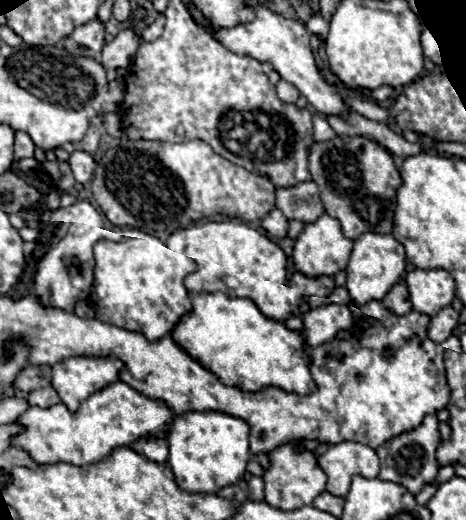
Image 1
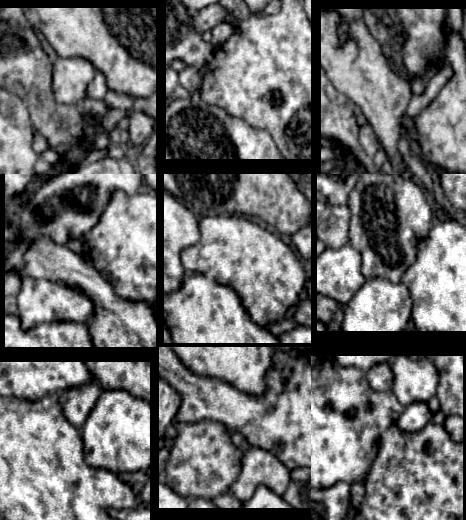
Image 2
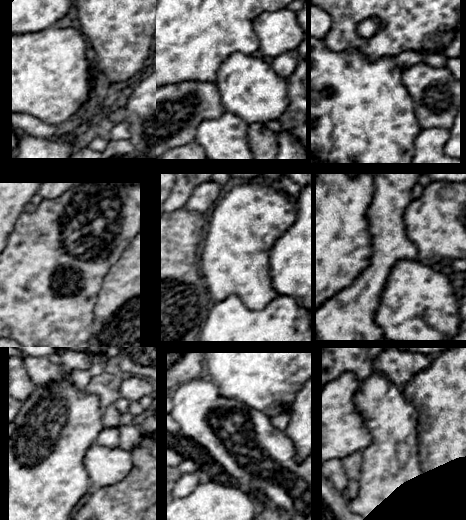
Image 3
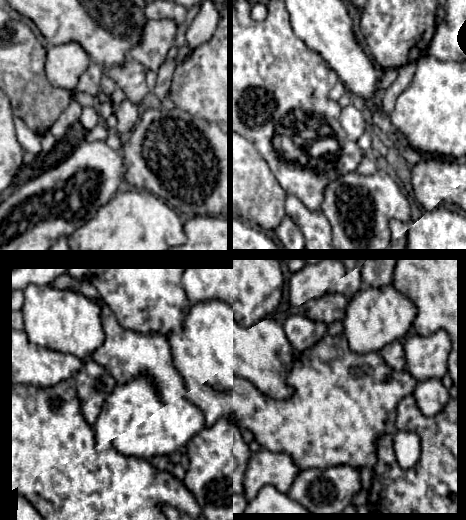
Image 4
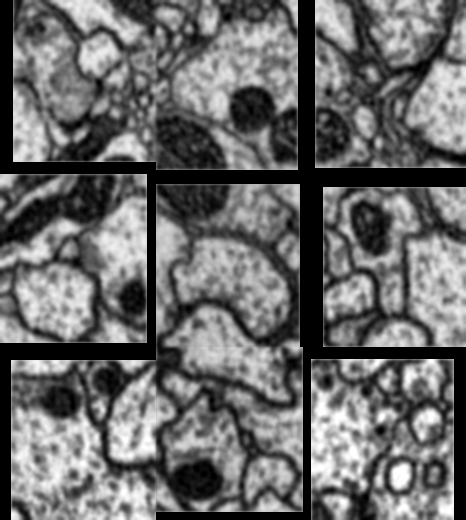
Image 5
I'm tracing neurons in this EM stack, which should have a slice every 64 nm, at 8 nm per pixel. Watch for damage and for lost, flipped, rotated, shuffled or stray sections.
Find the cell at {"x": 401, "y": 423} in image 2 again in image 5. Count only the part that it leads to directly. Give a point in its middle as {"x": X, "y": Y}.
{"x": 428, "y": 422}

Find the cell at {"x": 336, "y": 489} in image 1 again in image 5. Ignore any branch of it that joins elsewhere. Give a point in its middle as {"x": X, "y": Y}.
{"x": 265, "y": 472}

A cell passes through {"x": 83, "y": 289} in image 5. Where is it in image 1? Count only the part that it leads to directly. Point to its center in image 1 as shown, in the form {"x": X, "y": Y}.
{"x": 75, "y": 379}

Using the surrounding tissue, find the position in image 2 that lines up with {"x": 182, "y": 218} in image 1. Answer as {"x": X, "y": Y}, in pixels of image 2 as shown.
{"x": 220, "y": 204}

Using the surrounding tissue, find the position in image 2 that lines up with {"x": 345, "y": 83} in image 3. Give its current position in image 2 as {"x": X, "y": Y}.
{"x": 355, "y": 430}

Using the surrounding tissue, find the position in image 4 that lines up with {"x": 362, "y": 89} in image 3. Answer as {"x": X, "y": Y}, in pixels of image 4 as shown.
{"x": 346, "y": 423}

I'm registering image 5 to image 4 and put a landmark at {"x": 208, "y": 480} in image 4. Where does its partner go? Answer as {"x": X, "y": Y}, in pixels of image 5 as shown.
{"x": 180, "y": 469}

